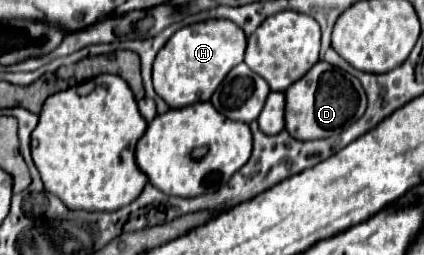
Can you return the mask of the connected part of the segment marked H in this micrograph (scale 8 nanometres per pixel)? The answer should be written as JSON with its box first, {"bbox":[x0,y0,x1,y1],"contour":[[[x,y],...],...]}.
{"bbox":[154,20,246,108],"contour":[[[204,20],[178,30],[154,60],[154,90],[170,108],[210,100],[224,76],[244,60],[246,36],[230,20]]]}

